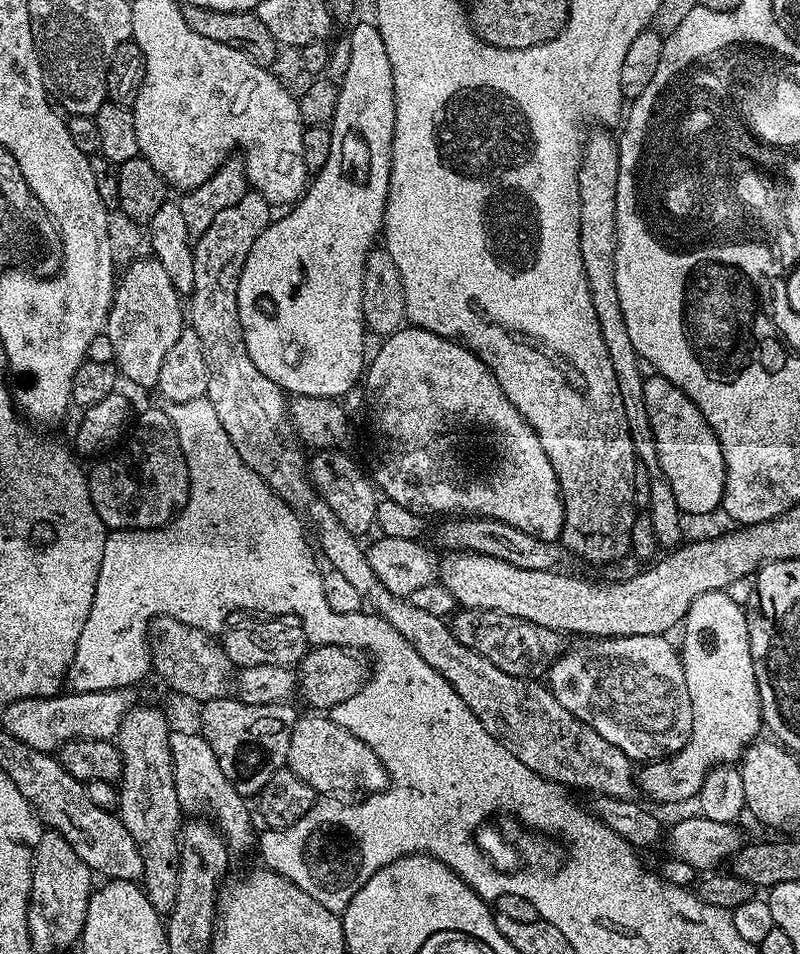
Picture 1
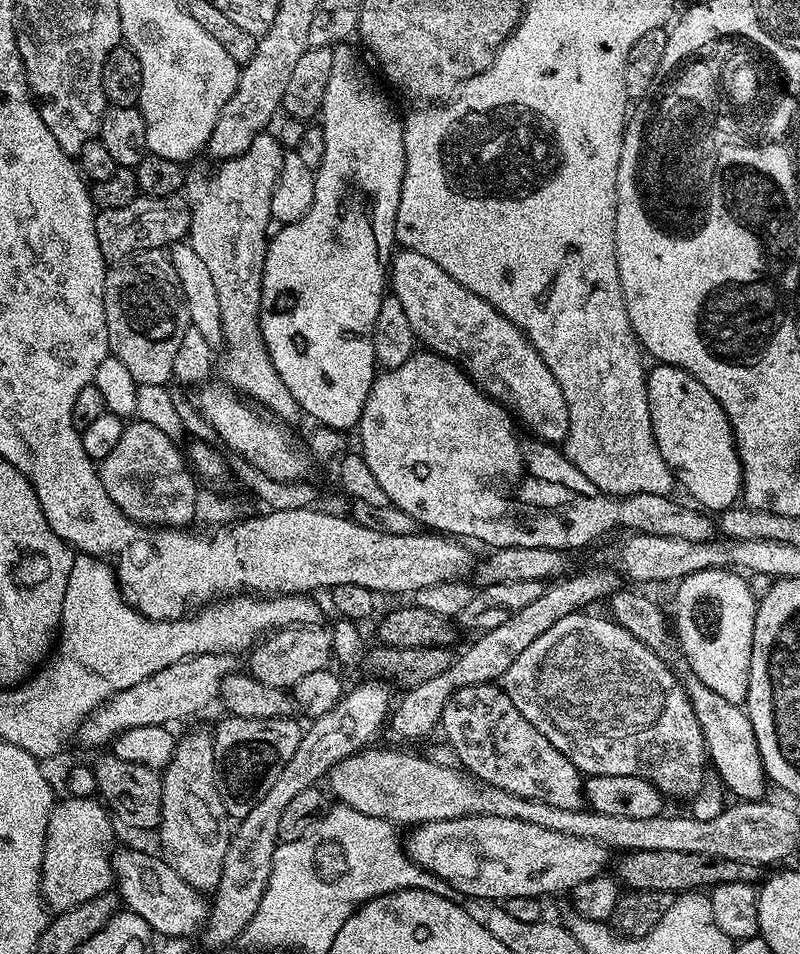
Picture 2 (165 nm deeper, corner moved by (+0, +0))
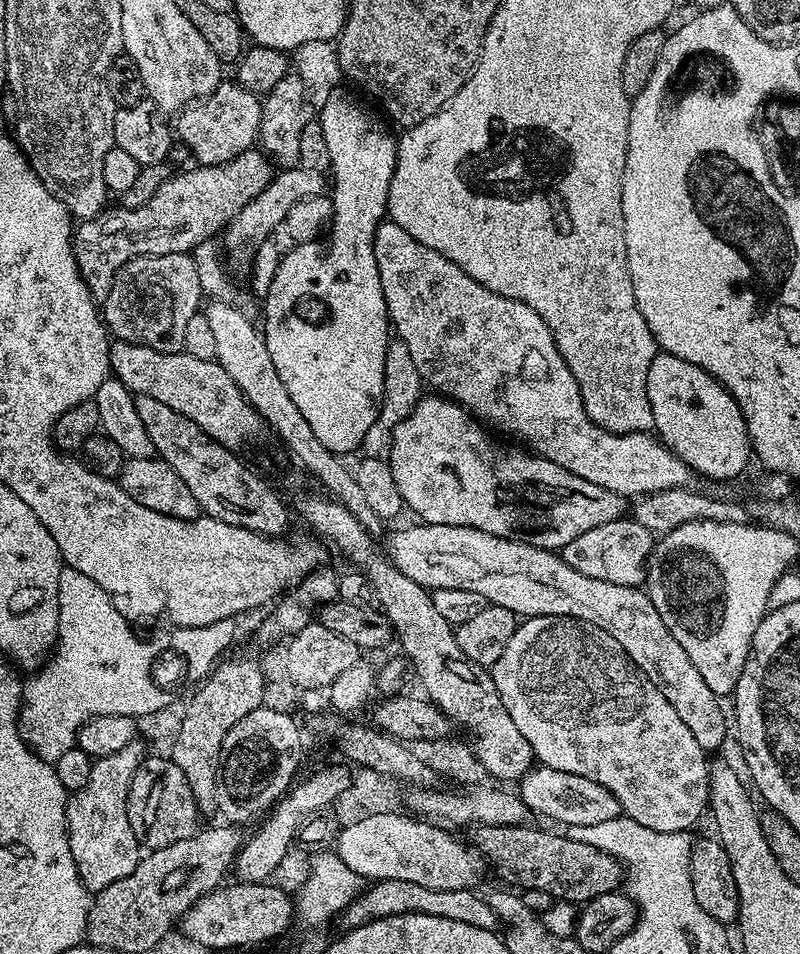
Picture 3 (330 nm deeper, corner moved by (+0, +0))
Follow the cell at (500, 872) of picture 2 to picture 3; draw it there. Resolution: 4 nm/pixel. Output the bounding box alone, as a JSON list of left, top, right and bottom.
[334,811,486,890]

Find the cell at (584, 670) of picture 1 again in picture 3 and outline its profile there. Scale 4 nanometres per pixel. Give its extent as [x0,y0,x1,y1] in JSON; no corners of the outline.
[490,616,710,831]

